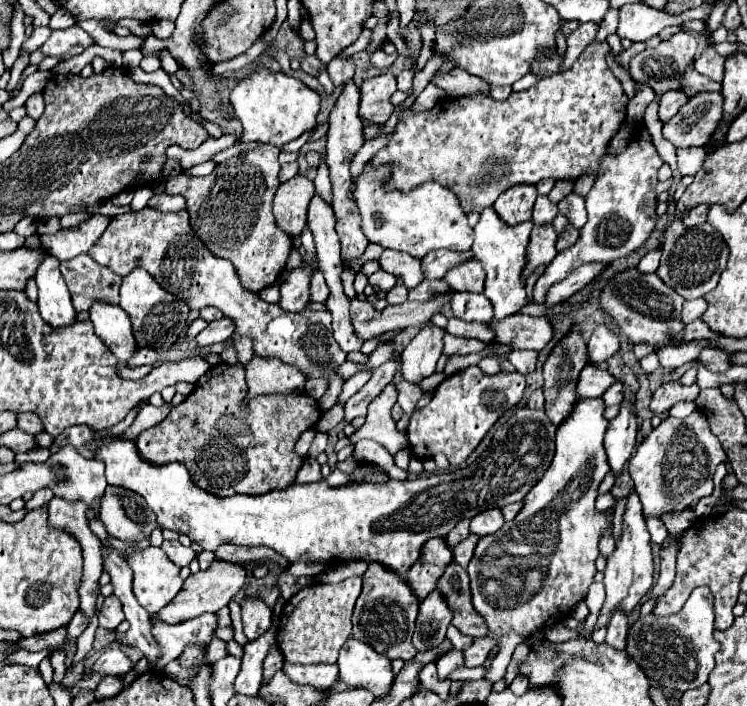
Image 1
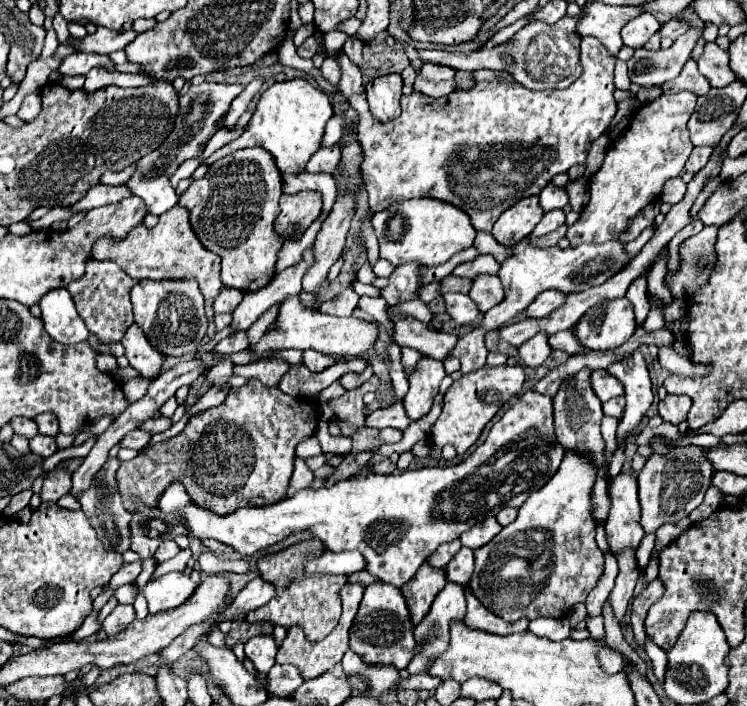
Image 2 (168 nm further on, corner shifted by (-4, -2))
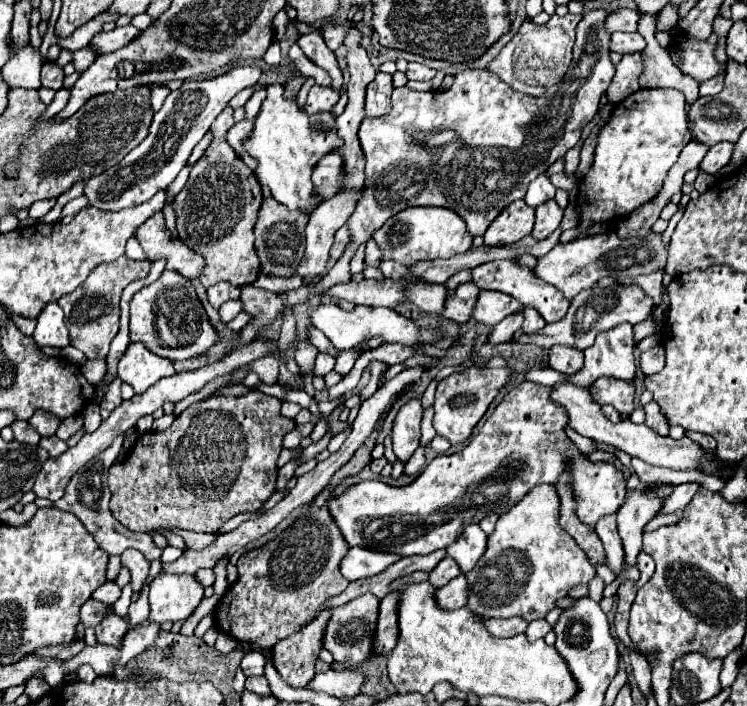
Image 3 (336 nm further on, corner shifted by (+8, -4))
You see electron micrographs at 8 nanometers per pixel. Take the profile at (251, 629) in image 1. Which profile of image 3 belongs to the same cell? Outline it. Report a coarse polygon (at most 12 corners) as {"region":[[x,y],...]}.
{"region":[[248,650],[242,658],[246,676],[264,674],[264,654]]}

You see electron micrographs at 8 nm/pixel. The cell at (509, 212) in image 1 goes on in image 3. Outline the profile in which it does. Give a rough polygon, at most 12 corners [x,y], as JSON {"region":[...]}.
{"region":[[516,200],[488,226],[486,246],[514,244],[534,226],[534,210]]}

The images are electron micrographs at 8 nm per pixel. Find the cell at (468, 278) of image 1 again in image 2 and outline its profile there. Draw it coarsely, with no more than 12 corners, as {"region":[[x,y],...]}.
{"region":[[498,276],[474,278],[468,296],[486,314],[504,300]]}

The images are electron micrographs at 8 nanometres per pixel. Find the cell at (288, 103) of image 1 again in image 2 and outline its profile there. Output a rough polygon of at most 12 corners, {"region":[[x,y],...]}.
{"region":[[308,80],[272,84],[248,130],[216,150],[268,150],[280,174],[298,176],[334,116]]}

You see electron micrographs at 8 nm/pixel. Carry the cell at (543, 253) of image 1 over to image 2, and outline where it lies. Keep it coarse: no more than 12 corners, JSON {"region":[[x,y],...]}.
{"region":[[550,210],[544,214],[532,234],[556,230],[566,220],[564,210]]}

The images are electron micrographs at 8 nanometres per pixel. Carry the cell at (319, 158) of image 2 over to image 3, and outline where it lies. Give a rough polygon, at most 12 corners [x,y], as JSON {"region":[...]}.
{"region":[[322,156],[312,170],[316,194],[332,198],[342,180],[342,158]]}

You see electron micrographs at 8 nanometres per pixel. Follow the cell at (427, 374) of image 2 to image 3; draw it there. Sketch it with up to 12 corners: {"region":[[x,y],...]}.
{"region":[[422,404],[400,406],[394,426],[394,454],[406,462],[420,446]]}

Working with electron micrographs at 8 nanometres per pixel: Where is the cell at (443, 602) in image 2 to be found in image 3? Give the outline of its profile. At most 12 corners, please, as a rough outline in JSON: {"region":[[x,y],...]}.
{"region":[[460,574],[436,590],[446,612],[466,606],[466,578]]}

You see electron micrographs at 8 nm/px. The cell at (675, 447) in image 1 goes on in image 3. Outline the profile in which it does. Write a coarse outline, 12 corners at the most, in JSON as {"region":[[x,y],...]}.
{"region":[[648,488],[628,490],[618,510],[626,562],[636,564],[644,526],[664,500]]}

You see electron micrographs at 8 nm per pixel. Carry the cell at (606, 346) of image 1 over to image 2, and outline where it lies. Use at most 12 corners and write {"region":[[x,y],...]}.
{"region":[[628,298],[594,304],[576,324],[590,350],[612,350],[634,334]]}

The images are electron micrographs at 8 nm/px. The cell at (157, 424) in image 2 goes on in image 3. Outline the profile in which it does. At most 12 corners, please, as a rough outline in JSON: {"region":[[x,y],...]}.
{"region":[[124,436],[80,468],[54,506],[84,518],[108,555],[138,548],[158,560],[148,532],[133,532],[110,512],[108,470]]}

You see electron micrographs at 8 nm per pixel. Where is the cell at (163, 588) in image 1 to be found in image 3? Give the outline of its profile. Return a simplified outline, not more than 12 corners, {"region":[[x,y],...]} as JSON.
{"region":[[160,572],[150,620],[186,620],[204,598],[190,574]]}

